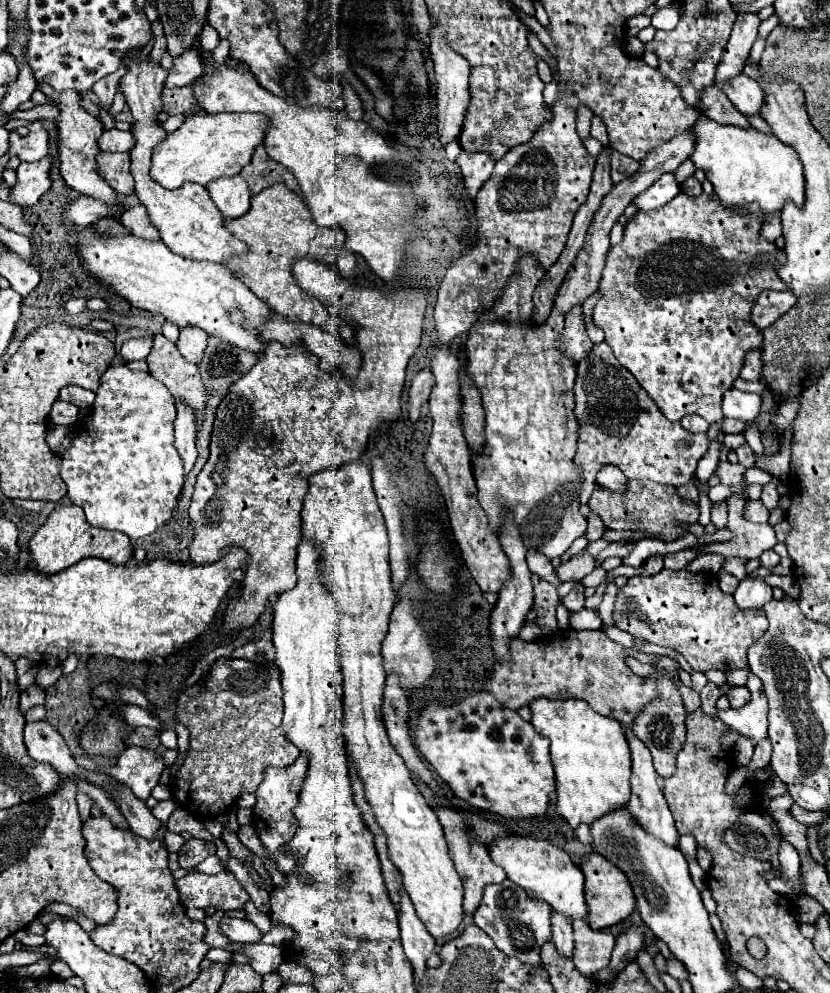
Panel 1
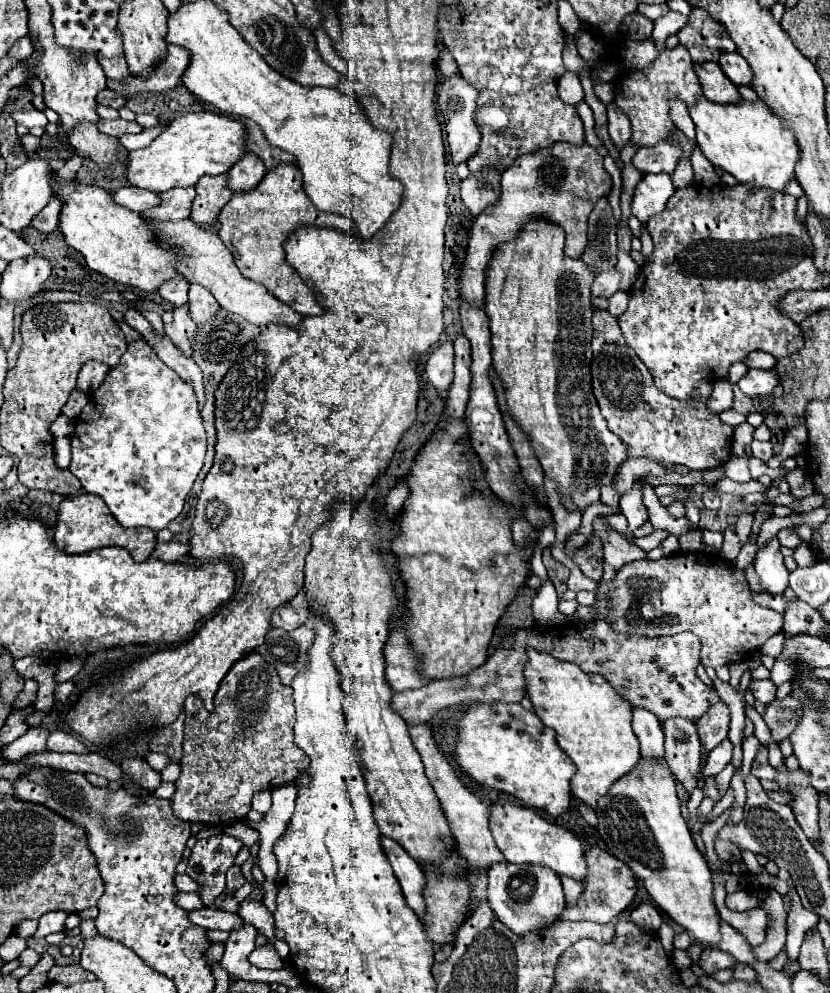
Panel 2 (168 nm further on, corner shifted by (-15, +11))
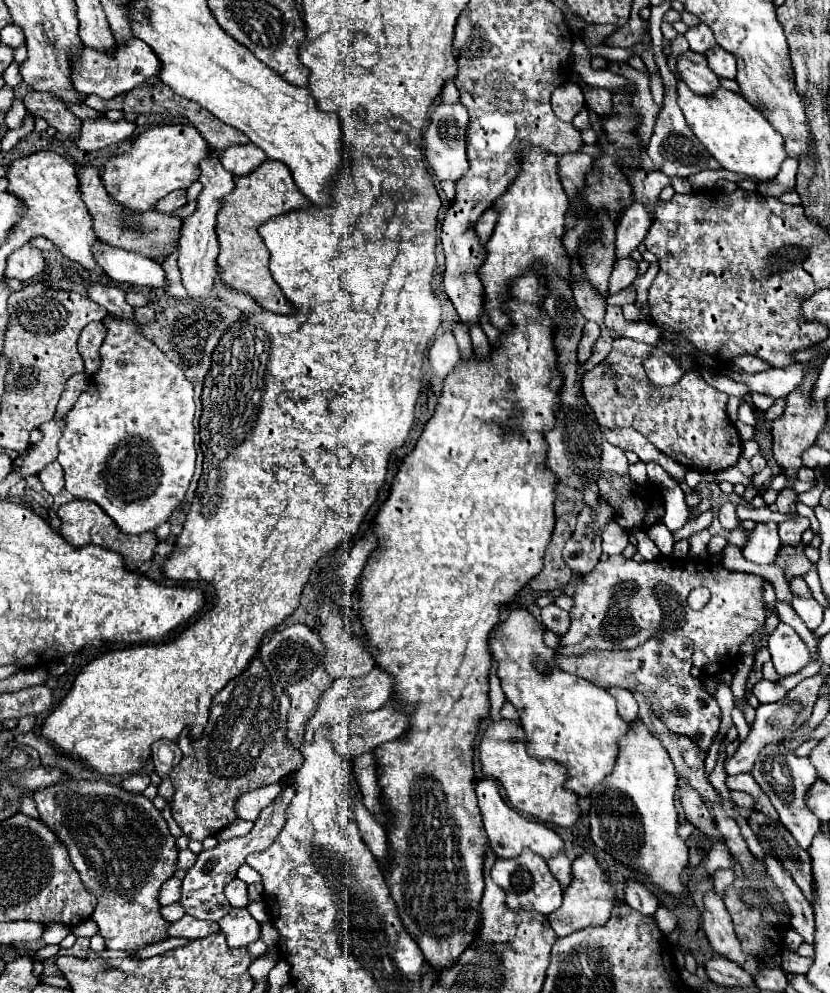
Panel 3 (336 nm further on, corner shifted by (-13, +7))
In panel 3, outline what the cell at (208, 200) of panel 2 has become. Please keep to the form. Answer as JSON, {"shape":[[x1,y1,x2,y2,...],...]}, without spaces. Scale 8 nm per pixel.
{"shape":[[213,151,211,159,201,161,201,175,199,181,203,185,199,197,197,197,197,209,193,215,183,219,181,239,179,239,179,271,183,277,183,287,187,289,189,297,207,297,213,289,213,269,219,255,219,243,217,243,217,213,223,207,223,201,229,193,233,193,235,179,233,175,221,165,217,151]]}

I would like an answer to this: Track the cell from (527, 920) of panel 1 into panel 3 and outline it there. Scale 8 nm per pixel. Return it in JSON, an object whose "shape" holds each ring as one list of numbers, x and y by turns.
{"shape":[[529,849,513,861,497,859,491,869,491,879,505,891,507,907,511,911,533,909,541,915,549,915,561,907,561,899,563,899,561,885,557,885,557,879,553,879,553,875,549,873,547,863,541,861,541,857,537,857,537,853,529,853]]}

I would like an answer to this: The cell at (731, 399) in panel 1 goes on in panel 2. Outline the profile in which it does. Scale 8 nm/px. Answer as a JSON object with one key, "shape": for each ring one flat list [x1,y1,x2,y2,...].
{"shape":[[749,369,747,375,743,375,739,379,739,389,749,395,749,397,755,397,755,395,771,395,771,391,775,389,775,385,779,383,779,375,775,369]]}

